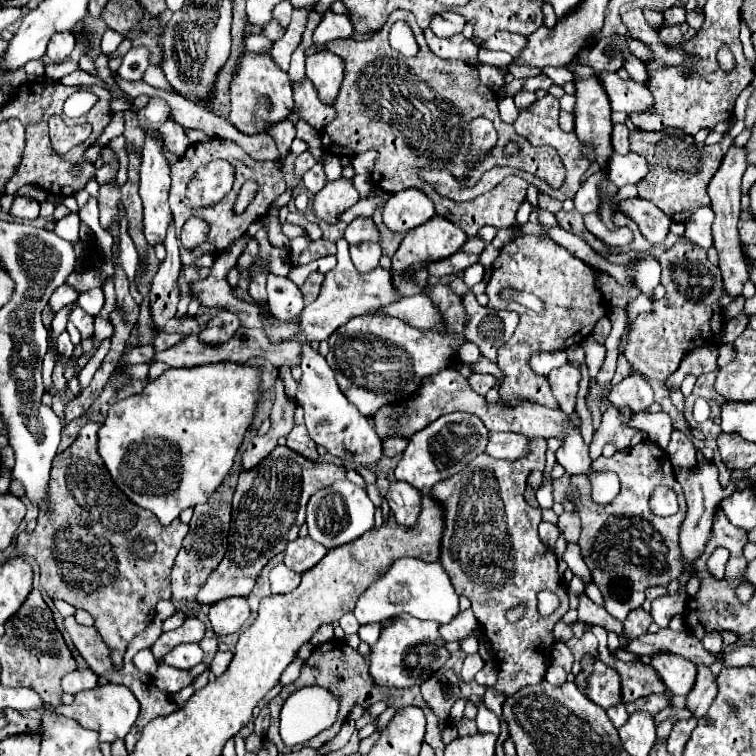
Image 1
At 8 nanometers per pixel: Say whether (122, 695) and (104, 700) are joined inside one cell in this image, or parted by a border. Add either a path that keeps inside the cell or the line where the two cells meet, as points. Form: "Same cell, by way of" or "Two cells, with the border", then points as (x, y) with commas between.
Same cell, by way of (113, 697)

